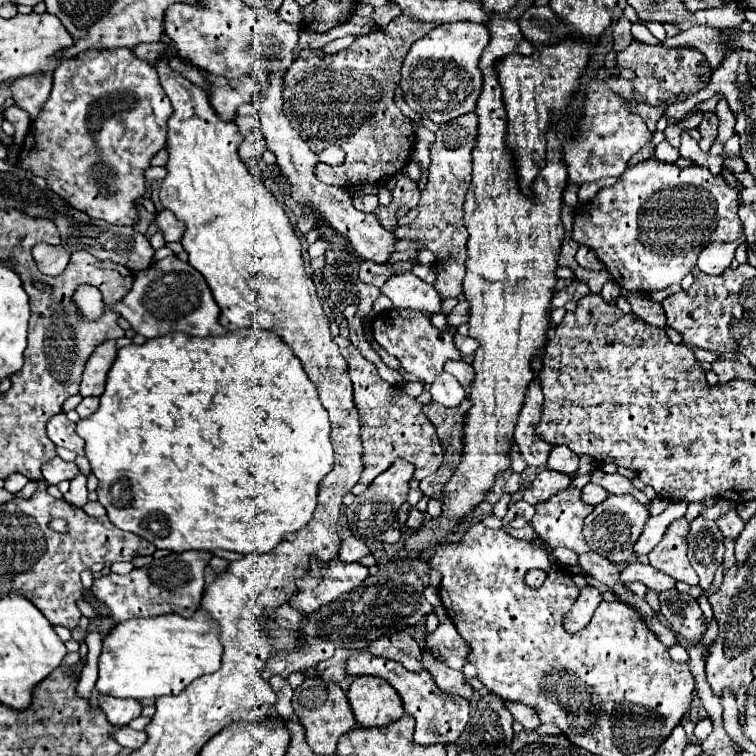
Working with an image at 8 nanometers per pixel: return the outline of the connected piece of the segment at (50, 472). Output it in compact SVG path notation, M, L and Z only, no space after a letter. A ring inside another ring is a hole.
M54 458L44 464L42 476L48 484L60 484L64 480L72 480L78 476L78 466L74 462L64 462L62 458Z

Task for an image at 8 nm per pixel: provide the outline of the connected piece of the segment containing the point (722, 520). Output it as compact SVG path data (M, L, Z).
M734 508L728 510L724 516L720 516L720 518L716 520L716 524L718 524L720 532L722 532L724 536L728 536L728 538L738 538L740 532L742 532L742 528L744 528L744 522L740 520L740 516L736 514Z

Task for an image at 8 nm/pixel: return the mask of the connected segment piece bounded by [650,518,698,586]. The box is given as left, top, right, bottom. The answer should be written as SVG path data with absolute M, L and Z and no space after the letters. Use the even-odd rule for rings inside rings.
M686 518L674 520L668 526L668 532L664 534L664 538L658 542L658 546L650 552L650 564L656 570L670 574L674 580L694 586L698 584L698 576L686 556L688 532L690 532L690 522Z

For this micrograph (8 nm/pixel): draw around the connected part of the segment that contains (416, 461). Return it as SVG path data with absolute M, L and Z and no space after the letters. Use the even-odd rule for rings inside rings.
M336 336L334 342L340 346L340 354L348 362L350 380L354 384L354 404L362 424L360 436L364 444L364 454L362 454L364 472L360 482L352 488L351 492L354 495L364 492L372 484L372 480L398 458L404 458L416 466L416 480L424 480L426 476L434 474L442 464L442 448L434 424L424 416L422 406L416 402L416 398L404 394L400 386L392 386L384 382L378 376L376 366L368 362L348 338Z

